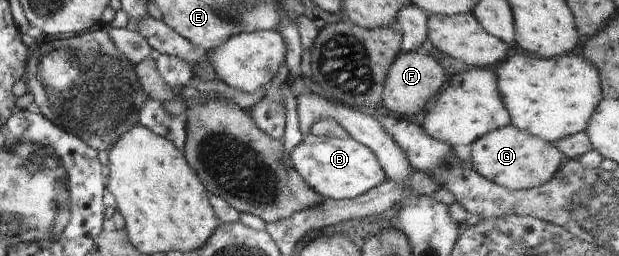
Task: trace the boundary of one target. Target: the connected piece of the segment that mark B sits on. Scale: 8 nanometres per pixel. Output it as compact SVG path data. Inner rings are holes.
M310 133L293 149L290 160L306 185L326 199L354 199L387 180L372 150L352 137L320 137Z

